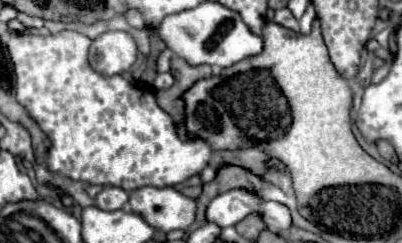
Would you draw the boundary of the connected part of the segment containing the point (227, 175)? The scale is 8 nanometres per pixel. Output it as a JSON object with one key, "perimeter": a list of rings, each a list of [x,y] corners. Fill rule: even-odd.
{"perimeter":[[[222,167],[216,175],[216,179],[212,183],[206,183],[202,189],[202,195],[198,199],[198,219],[202,221],[204,219],[204,209],[206,205],[210,203],[212,197],[218,195],[218,189],[236,189],[236,187],[242,187],[242,189],[248,189],[248,191],[256,191],[264,185],[264,181],[256,175],[252,175],[250,171],[242,169],[242,167]]]}

